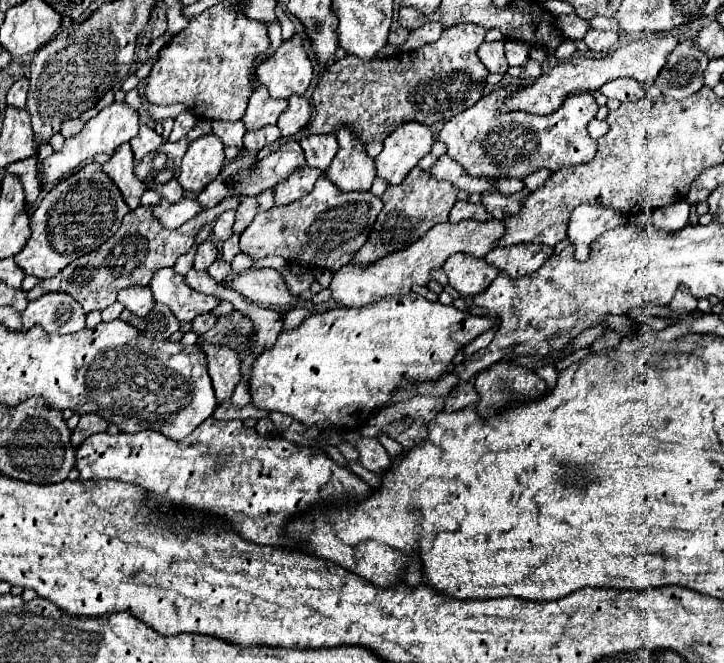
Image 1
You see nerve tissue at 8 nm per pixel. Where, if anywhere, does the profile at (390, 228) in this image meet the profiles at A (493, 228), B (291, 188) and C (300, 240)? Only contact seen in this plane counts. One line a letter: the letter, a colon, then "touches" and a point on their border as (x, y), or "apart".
A: touches (402, 248)
B: apart
C: touches (371, 231)

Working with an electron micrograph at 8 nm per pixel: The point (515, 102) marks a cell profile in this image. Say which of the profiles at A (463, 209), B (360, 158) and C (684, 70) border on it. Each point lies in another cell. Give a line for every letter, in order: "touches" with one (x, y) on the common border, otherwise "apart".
A: apart
B: apart
C: touches (666, 61)

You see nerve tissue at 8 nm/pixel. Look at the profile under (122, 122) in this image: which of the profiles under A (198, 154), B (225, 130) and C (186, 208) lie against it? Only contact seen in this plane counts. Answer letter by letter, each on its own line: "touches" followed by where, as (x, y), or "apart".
A: apart
B: apart
C: apart

